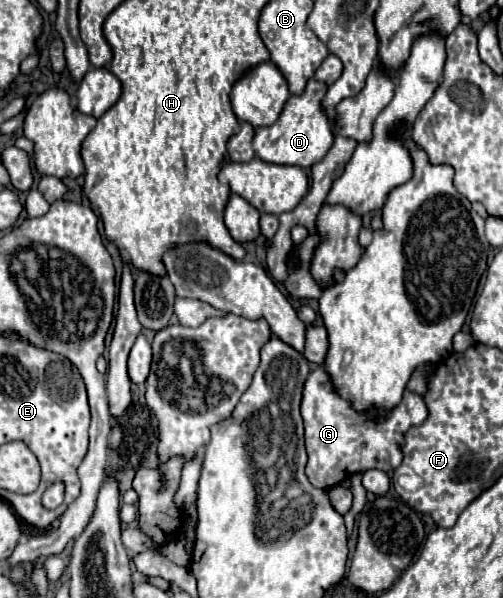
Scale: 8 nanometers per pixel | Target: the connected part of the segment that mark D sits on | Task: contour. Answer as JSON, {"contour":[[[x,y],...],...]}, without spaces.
{"contour":[[[309,80],[307,88],[301,96],[289,96],[277,122],[255,130],[255,138],[253,138],[255,156],[261,158],[263,162],[291,164],[291,166],[299,166],[299,168],[311,168],[313,164],[321,162],[325,158],[325,154],[329,152],[329,148],[333,146],[331,122],[321,106],[327,88],[329,86],[325,82]]]}

